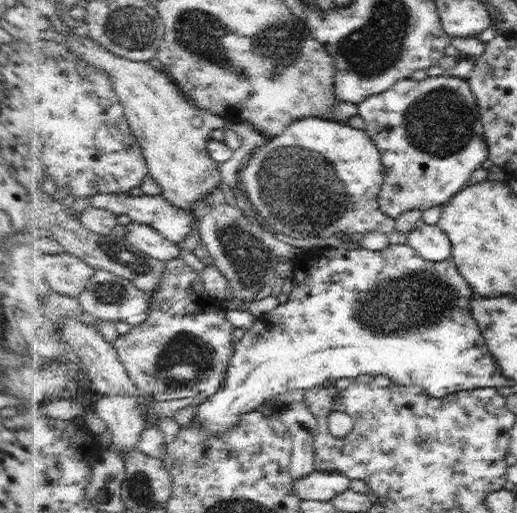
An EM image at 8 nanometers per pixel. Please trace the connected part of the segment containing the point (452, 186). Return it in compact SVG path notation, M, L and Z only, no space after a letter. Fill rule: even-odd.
M446 73L423 81L405 79L389 92L373 95L359 104L359 115L366 122L365 129L372 135L384 156L388 177L380 195L380 204L387 215L397 219L408 211L431 209L435 205L444 207L469 185L473 171L481 167L481 161L485 161L489 153L478 107L472 84L467 79Z

